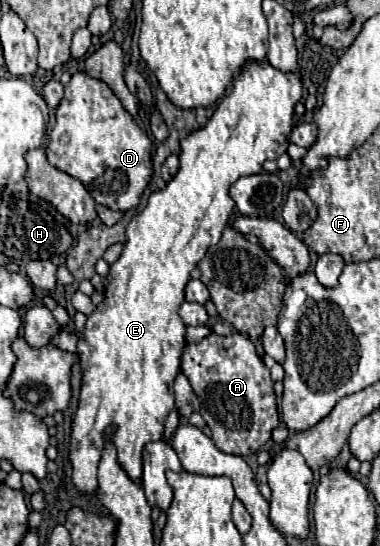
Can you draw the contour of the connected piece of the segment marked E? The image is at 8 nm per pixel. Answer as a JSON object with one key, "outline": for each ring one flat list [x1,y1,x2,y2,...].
{"outline":[[250,61,246,63,246,67,242,69,242,73,238,75,238,79,234,81,232,85,232,91,218,103,214,115,208,119,208,123,194,131,190,137,186,137,182,141,182,153,180,153,180,171,176,173,176,177,166,185,166,189,162,191,156,191,150,195,148,203,146,203,146,209,134,217,126,229,126,243,124,243,124,251,120,255,120,259,116,263,110,265,110,273,108,273,108,287,104,291,104,301,100,305,96,305,96,313,92,311,92,315,88,317,86,325,84,325,84,333,82,333,82,339,78,341,78,357,80,357,80,369,82,369,82,387,80,387,80,399,78,399,78,409,76,409,76,415,74,415,74,421,72,421,72,431,70,431,70,463,72,463,72,481,74,481,74,487,84,493,84,495,92,495,96,493,98,489,98,463,100,463,100,457,102,457,102,447,106,443,106,429,108,427,116,427,116,431,110,435,116,451,118,451,118,461,120,461,120,467,128,473,128,477,136,483,140,483,140,477,142,477,142,449,146,443,150,441,160,441,162,439,162,431,164,431,164,421,168,417,168,413,174,409,174,395,172,395,172,383,174,383,174,377,178,375,178,369,180,369,180,357,184,353,184,347,186,347,186,325,182,323,180,315,178,315,178,309,180,305,184,303,184,287,190,279,190,271,198,265,198,261,204,257,206,249,210,245,214,245,224,227,228,225,228,219,234,211,234,201,232,197,228,195,228,189,232,183,236,183,240,177,244,175,256,175,262,171,262,163,266,159,272,159,276,161,280,155,286,153,288,145,290,145,290,133,292,133,292,117,294,117,294,105,301,100,303,94,303,84,300,83,298,75,296,73,282,73,278,69,274,69,272,65,268,63,258,63,258,61]]}

